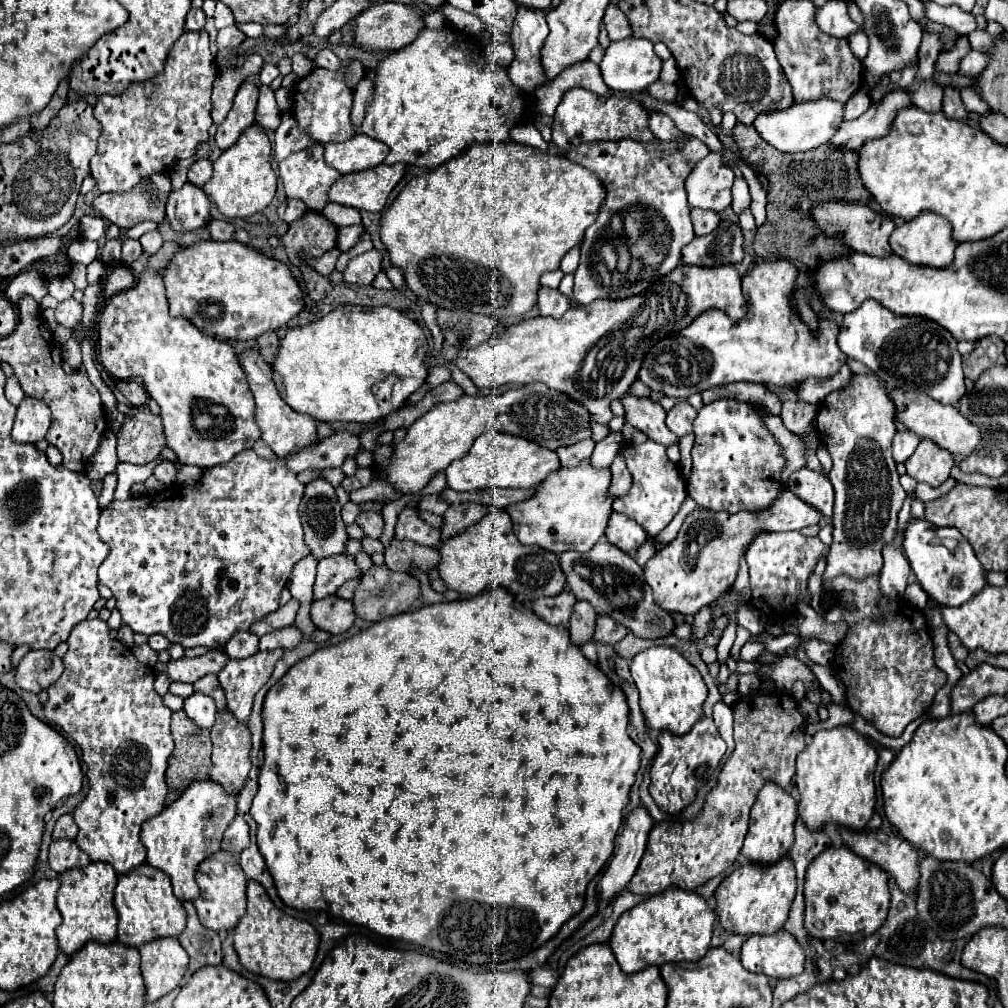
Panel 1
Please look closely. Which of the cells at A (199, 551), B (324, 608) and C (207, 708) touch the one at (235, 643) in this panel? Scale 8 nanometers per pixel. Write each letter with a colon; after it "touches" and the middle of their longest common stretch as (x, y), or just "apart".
A: touches (234, 633)
B: apart
C: apart

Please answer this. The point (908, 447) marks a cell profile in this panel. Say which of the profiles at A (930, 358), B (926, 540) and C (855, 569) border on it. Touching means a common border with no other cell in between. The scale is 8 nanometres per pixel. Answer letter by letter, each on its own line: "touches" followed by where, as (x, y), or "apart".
A: apart
B: apart
C: touches (891, 446)

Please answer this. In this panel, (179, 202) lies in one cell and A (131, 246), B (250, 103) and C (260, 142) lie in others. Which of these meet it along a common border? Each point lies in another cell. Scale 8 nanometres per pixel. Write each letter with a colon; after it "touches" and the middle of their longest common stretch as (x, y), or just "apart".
A: apart
B: apart
C: touches (206, 195)

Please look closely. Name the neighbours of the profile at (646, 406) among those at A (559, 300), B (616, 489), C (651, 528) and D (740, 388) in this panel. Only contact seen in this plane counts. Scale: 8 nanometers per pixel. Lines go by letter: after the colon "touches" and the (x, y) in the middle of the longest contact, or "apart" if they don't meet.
A: apart
B: apart
C: touches (657, 443)
D: apart

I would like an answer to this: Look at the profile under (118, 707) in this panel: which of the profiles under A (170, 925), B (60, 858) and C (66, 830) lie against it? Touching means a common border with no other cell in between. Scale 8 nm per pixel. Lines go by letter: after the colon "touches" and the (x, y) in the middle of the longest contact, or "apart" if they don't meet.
A: touches (132, 869)
B: touches (82, 850)
C: touches (76, 825)

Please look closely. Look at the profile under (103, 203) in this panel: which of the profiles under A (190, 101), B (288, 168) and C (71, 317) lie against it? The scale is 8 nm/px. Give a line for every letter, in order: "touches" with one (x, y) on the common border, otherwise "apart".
A: touches (135, 185)
B: apart
C: apart

